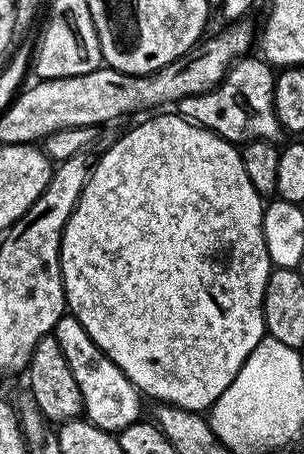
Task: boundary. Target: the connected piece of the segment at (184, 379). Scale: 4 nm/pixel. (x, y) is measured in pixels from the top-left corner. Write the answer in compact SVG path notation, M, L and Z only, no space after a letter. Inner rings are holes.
M162 114L151 115L154 116L151 120L146 120L143 124L136 125L131 132L124 133L99 158L98 165L93 165L90 168L90 177L80 194L76 210L72 214L70 221L66 224L65 230L62 231L62 285L66 291L66 307L69 315L76 317L80 322L80 326L84 326L84 330L88 330L92 342L96 342L96 346L100 346L100 350L104 350L104 354L108 358L112 358L112 362L116 362L116 366L120 366L120 370L124 370L124 374L128 374L128 378L138 387L143 397L150 399L151 396L154 402L175 404L178 408L183 408L184 410L205 413L214 405L216 398L220 398L220 394L224 394L224 390L228 390L228 386L232 386L232 378L236 378L236 374L240 374L240 366L244 366L248 354L252 354L252 350L256 350L256 346L262 341L262 337L266 335L266 323L264 322L264 314L262 313L262 303L264 302L264 290L266 289L266 283L272 271L272 265L268 258L268 250L264 246L264 230L262 229L264 200L263 197L258 195L256 186L252 186L252 181L248 178L248 174L244 170L241 151L235 145L224 138L220 138L215 132L210 132L198 124L188 122L183 116L177 114L171 114L171 116L158 115Z

